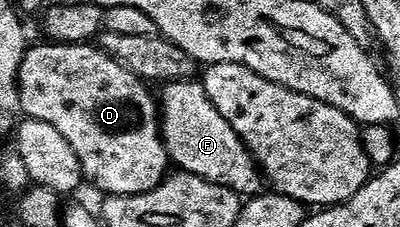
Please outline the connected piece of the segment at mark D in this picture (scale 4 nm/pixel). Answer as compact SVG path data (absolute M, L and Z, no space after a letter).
M39 41L27 48L20 62L16 84L20 109L27 118L46 121L70 141L78 157L81 176L108 195L133 195L154 189L170 171L170 156L160 135L158 99L149 84L106 54L103 47L87 43Z

